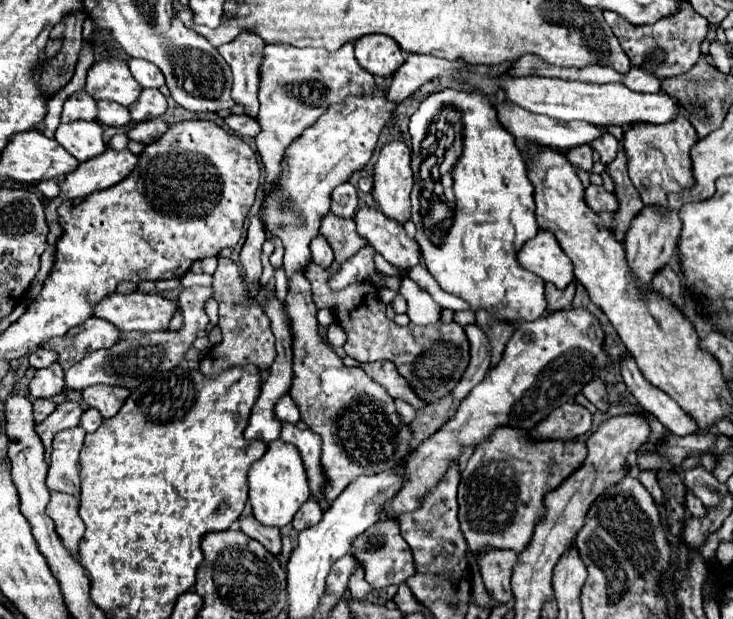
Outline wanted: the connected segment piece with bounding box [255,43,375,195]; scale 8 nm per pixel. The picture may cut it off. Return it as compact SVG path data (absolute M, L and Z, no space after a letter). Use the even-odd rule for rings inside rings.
M269 43L263 49L263 61L259 65L259 115L261 127L255 137L257 153L265 167L263 191L271 195L281 179L281 161L285 149L297 139L309 125L313 125L329 105L343 101L347 95L361 95L375 91L375 77L369 75L353 55L353 43L345 43L339 51L325 51L317 47L289 47L285 43Z

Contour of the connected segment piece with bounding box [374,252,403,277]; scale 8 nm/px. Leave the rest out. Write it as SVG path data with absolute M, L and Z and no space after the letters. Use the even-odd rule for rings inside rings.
M377 252L374 255L374 263L376 270L386 274L387 276L401 277L403 274L397 268L387 263L385 259Z

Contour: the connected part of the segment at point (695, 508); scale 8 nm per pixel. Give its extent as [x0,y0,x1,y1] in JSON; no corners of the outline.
[685,491,705,517]

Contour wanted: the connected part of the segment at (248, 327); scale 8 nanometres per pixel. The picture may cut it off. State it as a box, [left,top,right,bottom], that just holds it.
[201,257,275,375]

